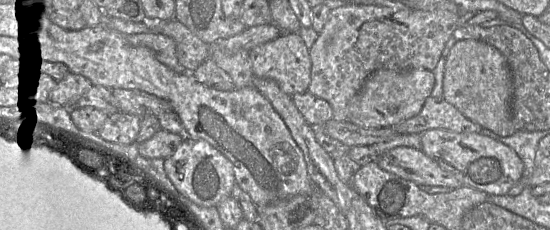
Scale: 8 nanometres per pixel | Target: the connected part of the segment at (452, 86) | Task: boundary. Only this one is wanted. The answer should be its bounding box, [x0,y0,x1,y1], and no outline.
[443,39,516,137]

